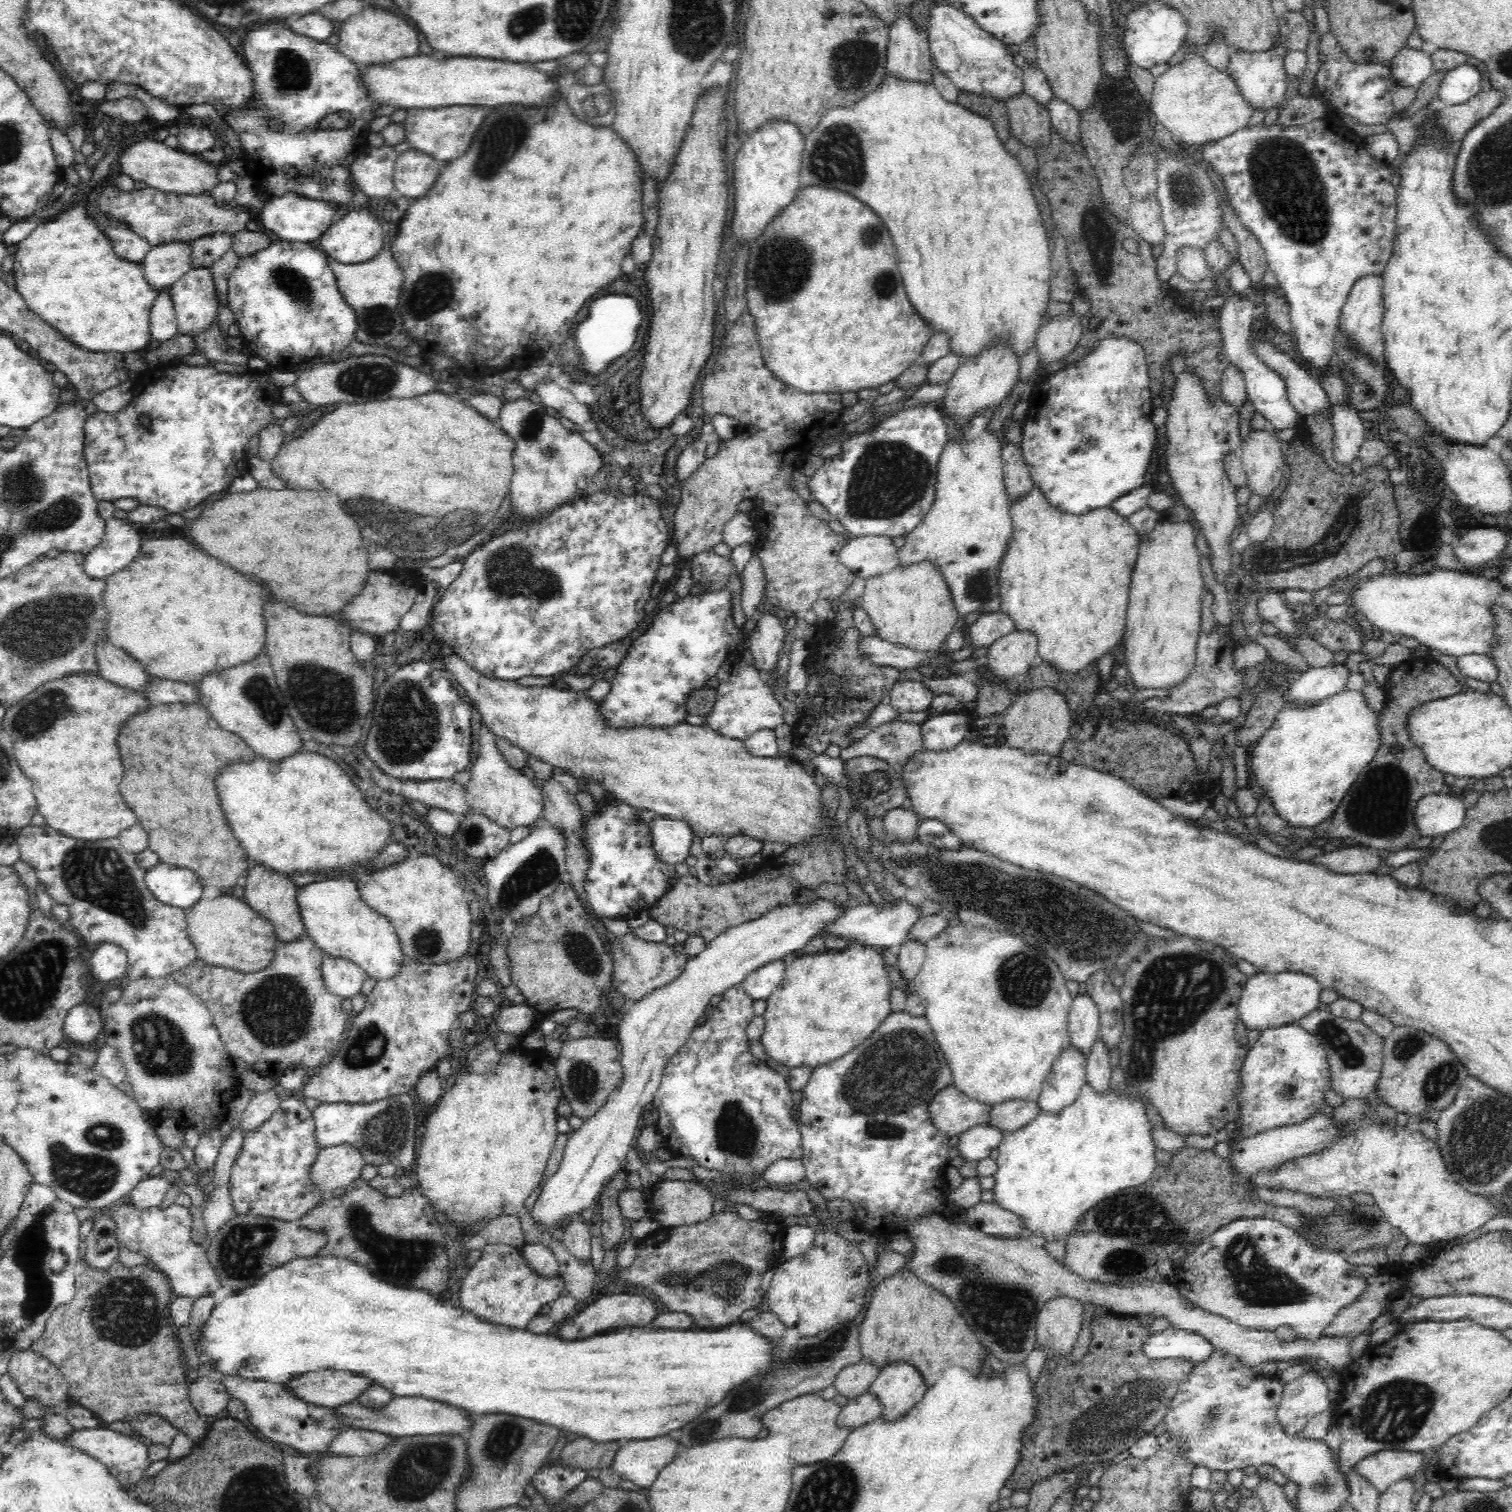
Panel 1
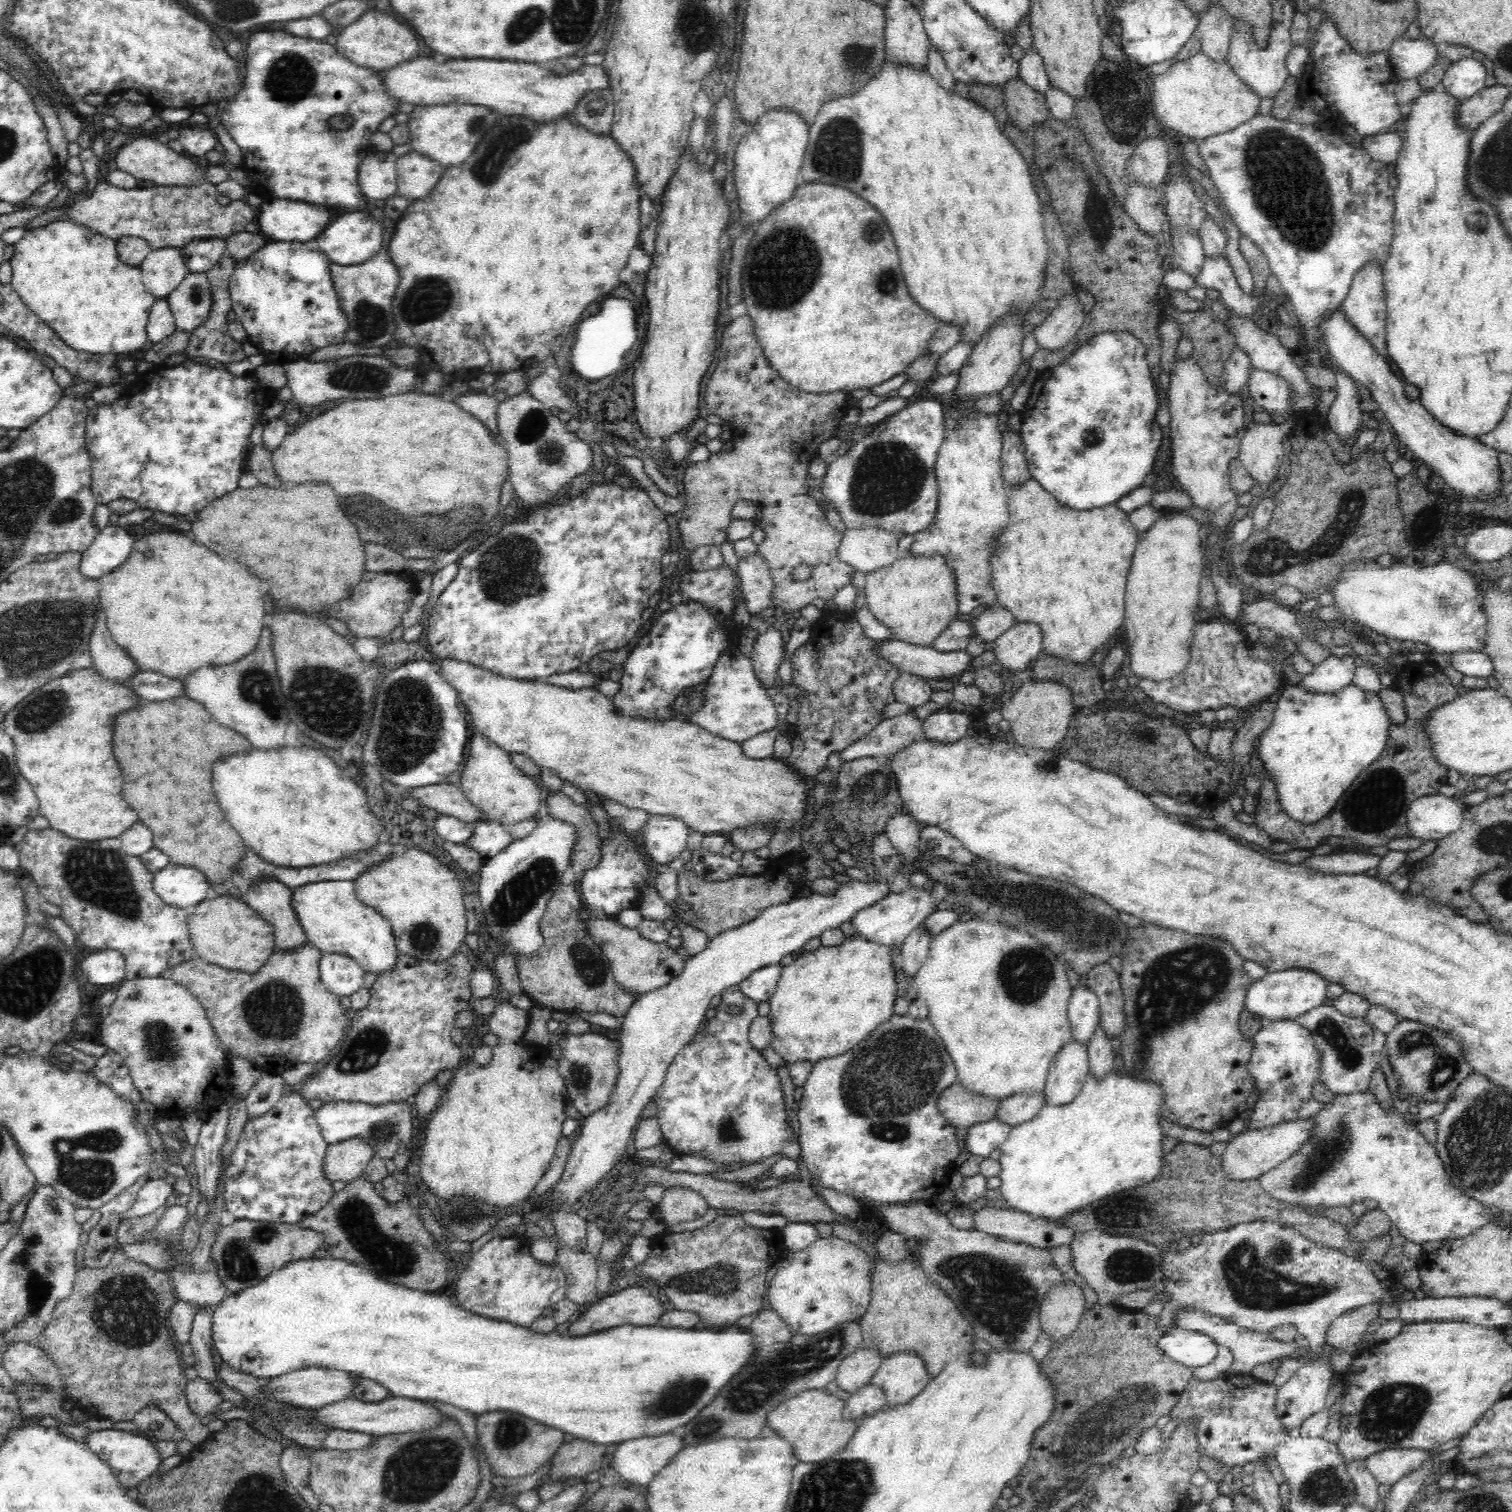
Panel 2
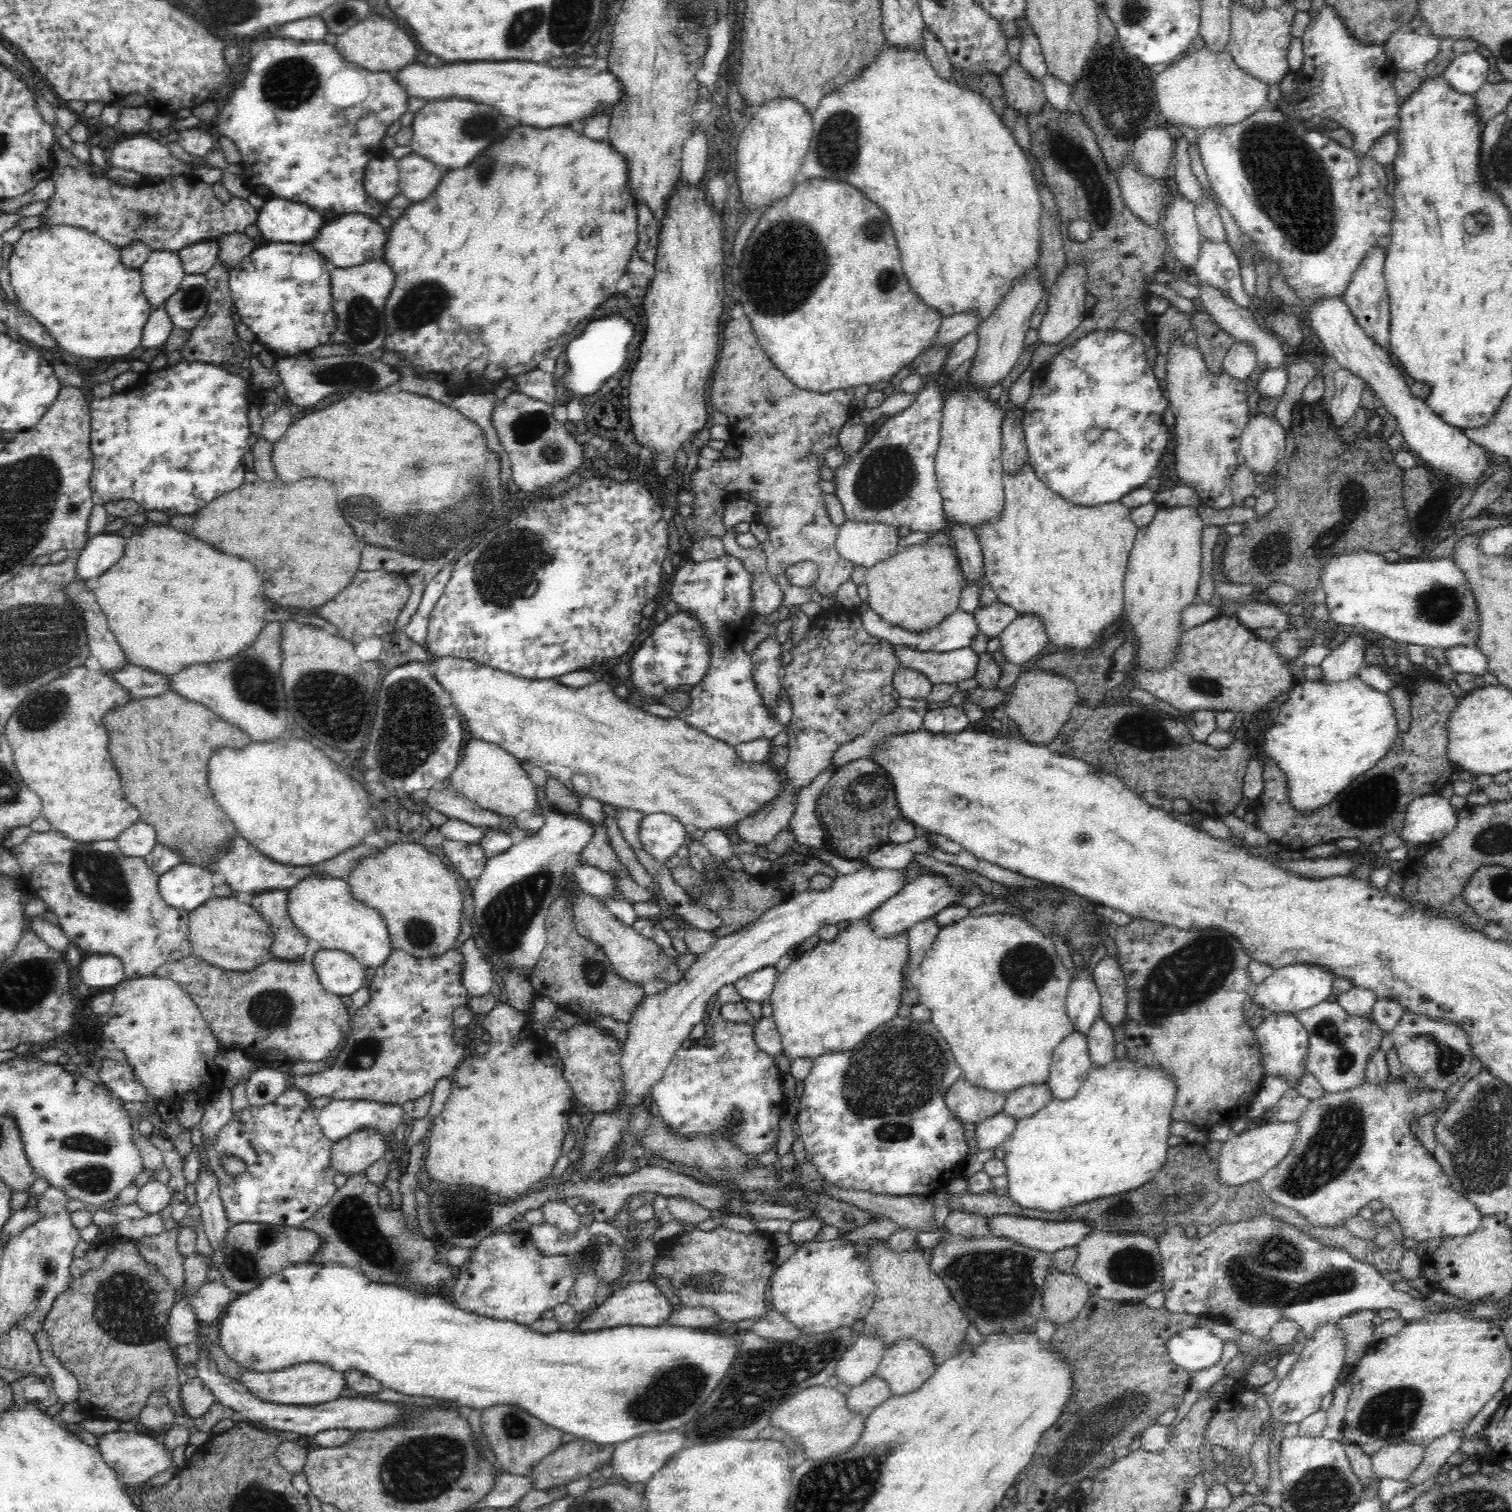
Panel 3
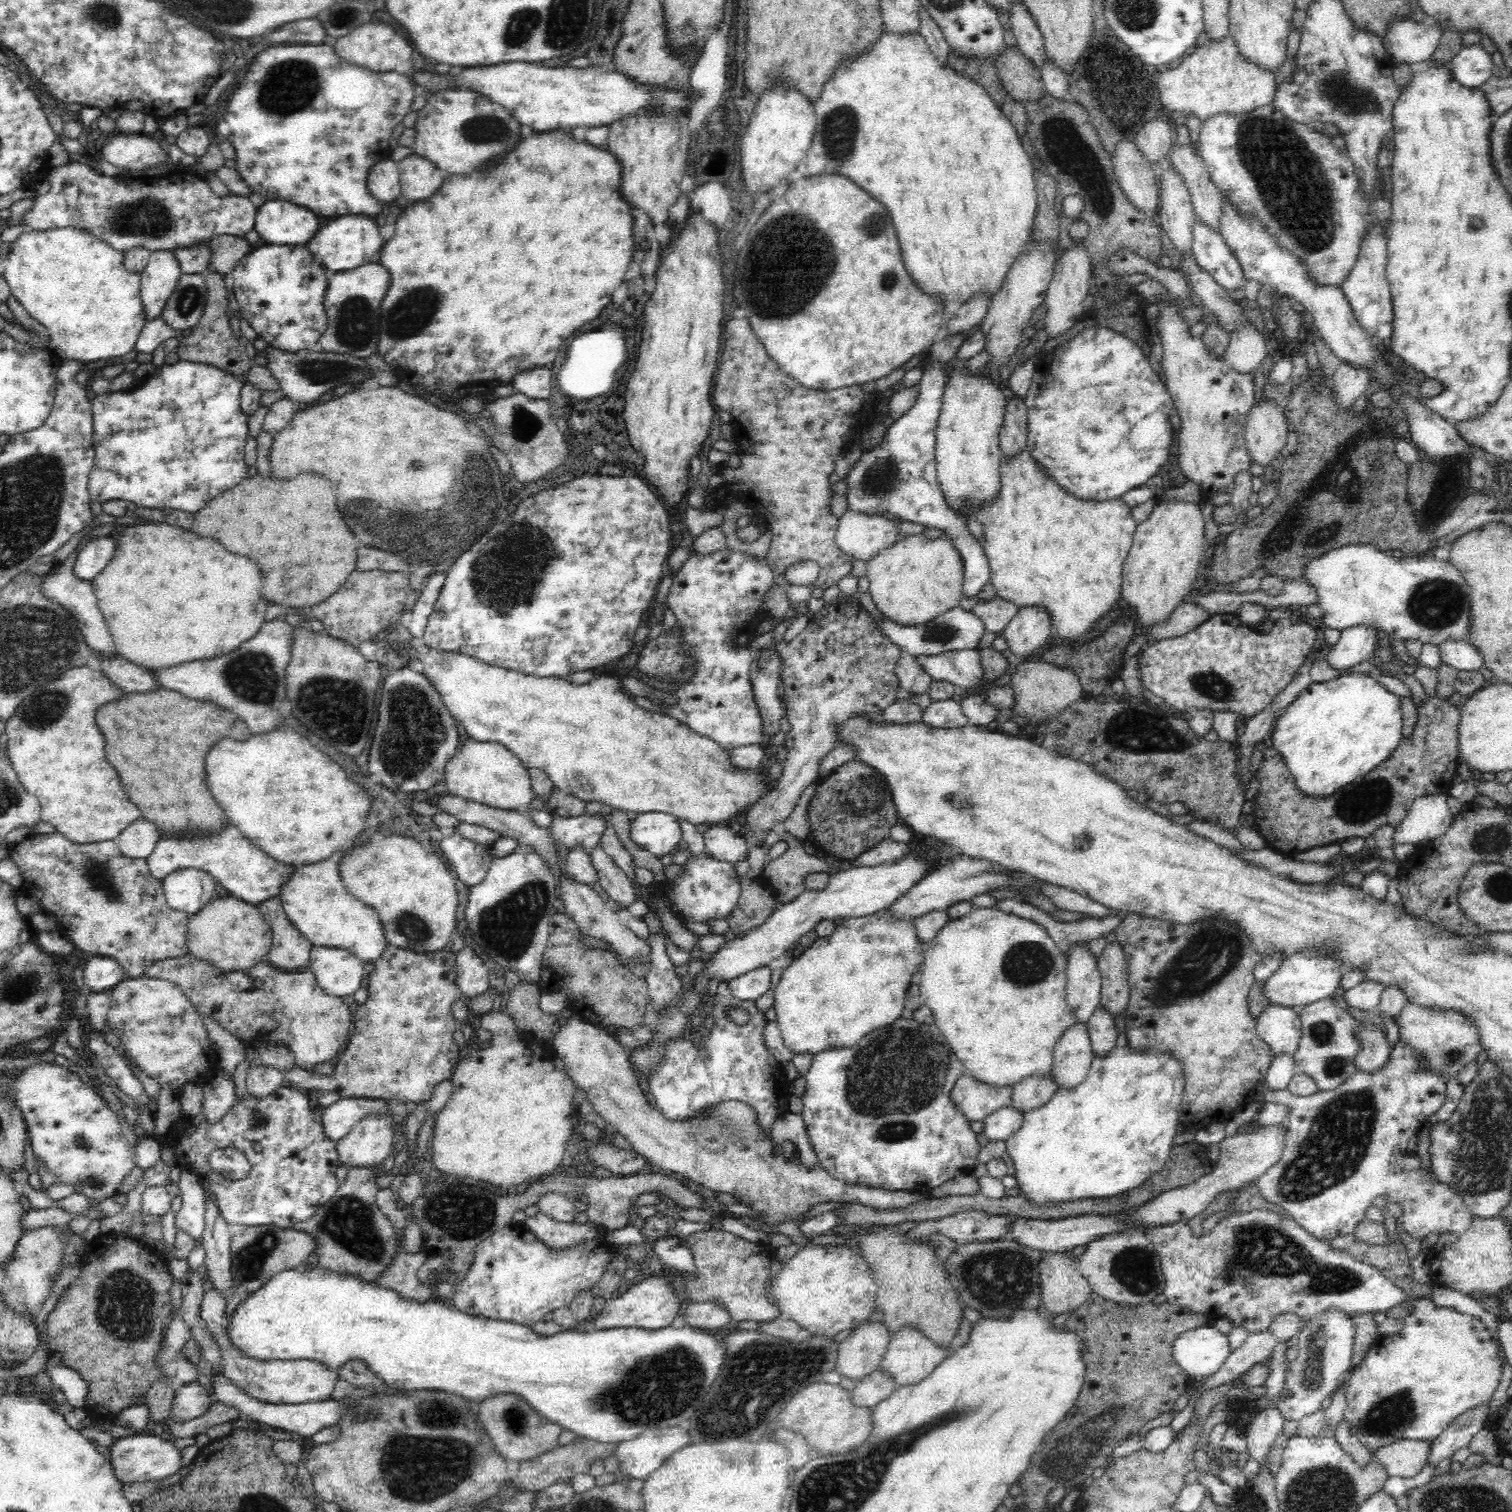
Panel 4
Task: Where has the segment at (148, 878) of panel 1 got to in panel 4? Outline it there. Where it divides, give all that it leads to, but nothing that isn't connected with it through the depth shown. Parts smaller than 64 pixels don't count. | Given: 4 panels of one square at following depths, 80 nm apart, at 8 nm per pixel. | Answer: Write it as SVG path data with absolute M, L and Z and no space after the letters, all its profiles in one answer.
M197 868L178 869L161 881L168 906L174 912L198 912L215 897L216 880L207 872Z

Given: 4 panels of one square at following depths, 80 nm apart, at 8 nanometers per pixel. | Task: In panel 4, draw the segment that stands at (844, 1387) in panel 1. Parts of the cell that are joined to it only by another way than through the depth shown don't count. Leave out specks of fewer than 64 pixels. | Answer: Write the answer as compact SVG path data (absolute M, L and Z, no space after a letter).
M870 1323L854 1330L839 1344L835 1370L840 1378L858 1382L882 1362L890 1340L882 1323Z

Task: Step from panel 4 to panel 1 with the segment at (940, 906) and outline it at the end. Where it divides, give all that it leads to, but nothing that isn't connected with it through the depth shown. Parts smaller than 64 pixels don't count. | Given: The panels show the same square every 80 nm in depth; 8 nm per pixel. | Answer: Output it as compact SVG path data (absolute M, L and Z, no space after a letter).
M906 900L890 902L886 908L880 908L880 906L874 906L874 904L856 906L856 908L846 910L844 914L840 914L836 921L824 926L824 929L814 934L814 936L818 935L824 940L826 937L842 938L851 943L854 940L858 940L858 942L877 948L882 946L901 946L906 940L906 934L908 934L910 926L920 916L921 914L918 914L918 910L914 906L910 906Z

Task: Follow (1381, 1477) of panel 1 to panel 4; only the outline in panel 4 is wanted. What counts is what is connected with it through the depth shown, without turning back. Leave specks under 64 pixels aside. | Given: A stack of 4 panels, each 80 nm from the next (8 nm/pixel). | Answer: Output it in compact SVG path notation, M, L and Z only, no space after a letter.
M1400 1439L1381 1446L1373 1453L1376 1462L1387 1470L1387 1476L1412 1478L1426 1465L1430 1441Z

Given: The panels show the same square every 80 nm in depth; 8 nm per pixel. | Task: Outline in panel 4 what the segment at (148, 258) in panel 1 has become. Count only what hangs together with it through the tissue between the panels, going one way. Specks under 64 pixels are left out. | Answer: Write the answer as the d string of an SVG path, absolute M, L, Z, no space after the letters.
M151 251L148 264L141 273L140 285L140 298L147 320L162 314L182 273L174 251Z

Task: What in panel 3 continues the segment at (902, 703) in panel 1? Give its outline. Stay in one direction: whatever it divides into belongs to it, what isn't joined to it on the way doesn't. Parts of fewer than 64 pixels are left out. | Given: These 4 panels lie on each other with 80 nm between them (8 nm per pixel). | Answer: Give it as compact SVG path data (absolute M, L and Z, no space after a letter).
M900 666L895 672L893 686L900 698L915 701L930 701L933 685L926 675L918 671L908 669L908 666Z

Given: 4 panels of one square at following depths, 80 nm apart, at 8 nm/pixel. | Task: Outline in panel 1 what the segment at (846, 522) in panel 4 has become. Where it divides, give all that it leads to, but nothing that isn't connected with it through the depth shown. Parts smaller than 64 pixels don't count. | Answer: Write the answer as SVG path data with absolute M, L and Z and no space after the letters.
M862 535L861 537L848 537L849 541L844 548L840 550L839 562L846 566L855 577L864 580L868 578L876 578L882 574L890 574L892 569L899 564L899 552L892 543L892 538L886 535Z

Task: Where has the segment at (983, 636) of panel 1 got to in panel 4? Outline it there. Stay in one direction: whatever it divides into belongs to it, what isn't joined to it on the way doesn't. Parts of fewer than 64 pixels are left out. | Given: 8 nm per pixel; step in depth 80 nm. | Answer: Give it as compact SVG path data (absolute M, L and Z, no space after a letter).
M996 596L991 601L980 600L972 612L984 624L986 632L1000 635L1019 609L1007 599Z

